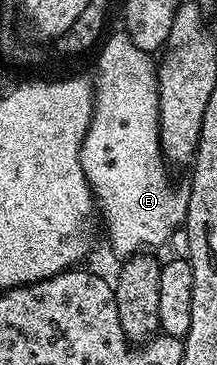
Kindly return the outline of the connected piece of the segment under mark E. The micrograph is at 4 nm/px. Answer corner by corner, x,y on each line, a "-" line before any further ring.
124,32
111,34
96,51
93,119
83,140
81,163
100,213
101,210
105,213
109,246
117,260
124,260
146,248
163,245
173,230
184,227
189,187
181,184
176,190
165,171
167,162
161,153
159,132
157,67
154,59
149,59
150,51
138,48

